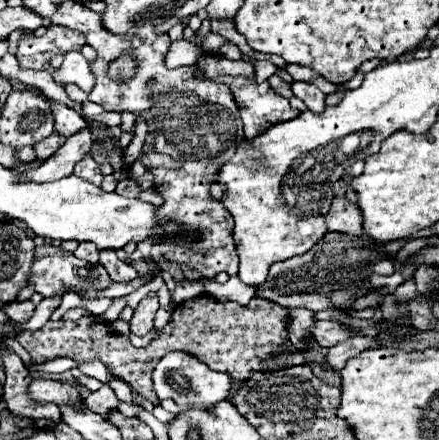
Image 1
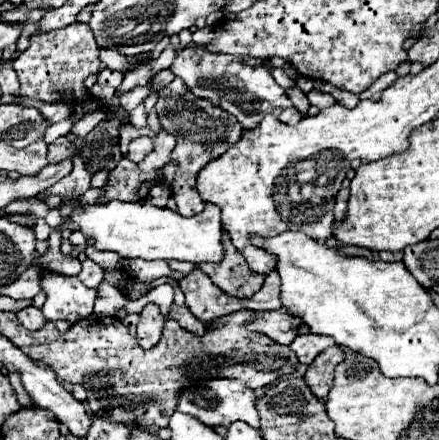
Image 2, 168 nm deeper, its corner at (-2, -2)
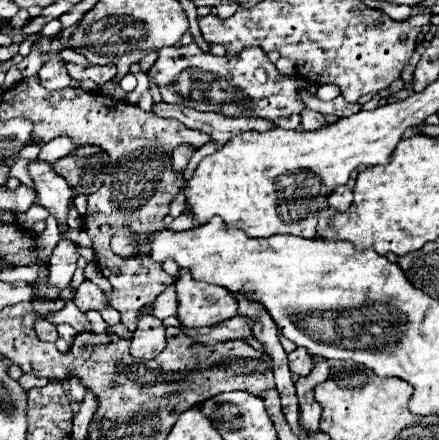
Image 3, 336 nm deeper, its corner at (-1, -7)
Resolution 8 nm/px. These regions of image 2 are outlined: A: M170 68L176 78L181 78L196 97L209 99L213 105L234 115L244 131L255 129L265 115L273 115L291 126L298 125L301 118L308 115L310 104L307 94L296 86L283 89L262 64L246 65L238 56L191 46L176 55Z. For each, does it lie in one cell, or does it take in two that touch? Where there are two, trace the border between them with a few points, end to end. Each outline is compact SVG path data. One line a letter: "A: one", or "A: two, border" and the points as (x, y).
A: two, border (286, 90), (287, 99), (302, 116)

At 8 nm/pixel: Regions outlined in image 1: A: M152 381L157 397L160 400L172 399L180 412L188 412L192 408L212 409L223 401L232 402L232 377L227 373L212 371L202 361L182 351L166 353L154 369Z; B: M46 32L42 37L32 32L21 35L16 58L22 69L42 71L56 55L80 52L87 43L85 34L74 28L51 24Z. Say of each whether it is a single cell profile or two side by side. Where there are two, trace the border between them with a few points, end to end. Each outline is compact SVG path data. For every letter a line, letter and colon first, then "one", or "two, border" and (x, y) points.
A: one
B: one

